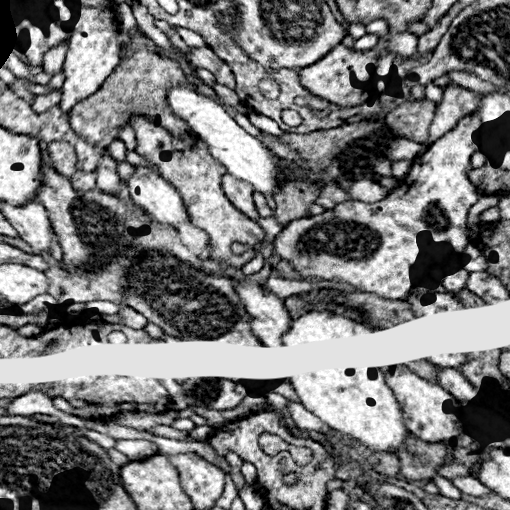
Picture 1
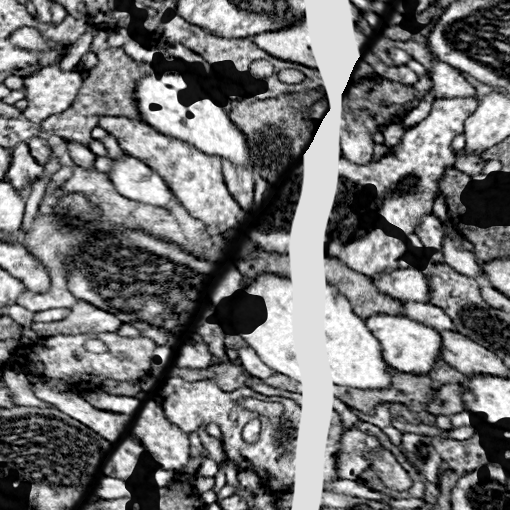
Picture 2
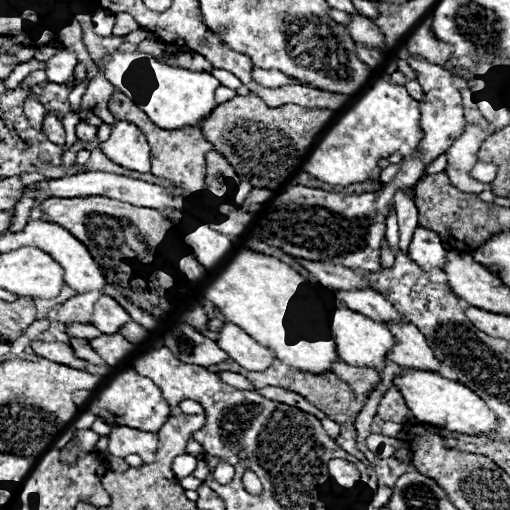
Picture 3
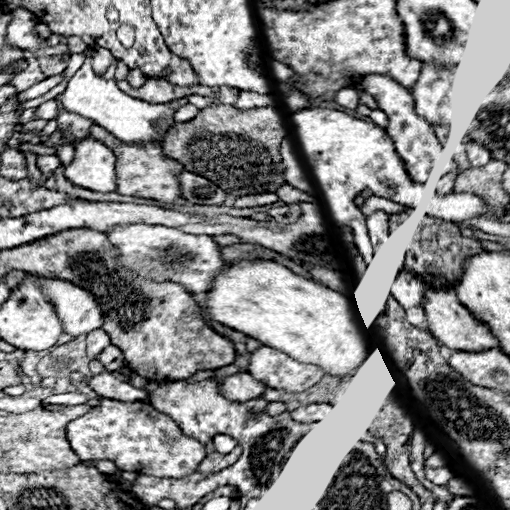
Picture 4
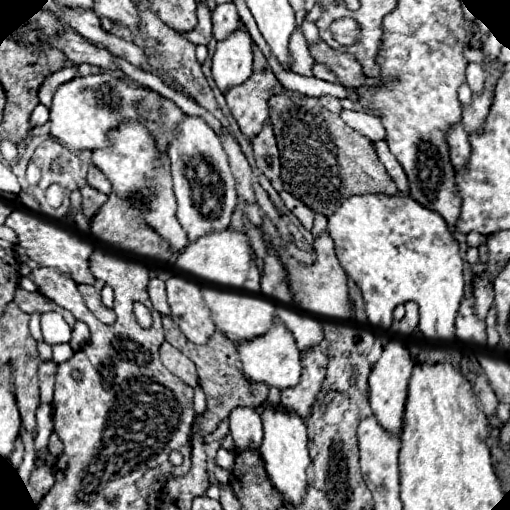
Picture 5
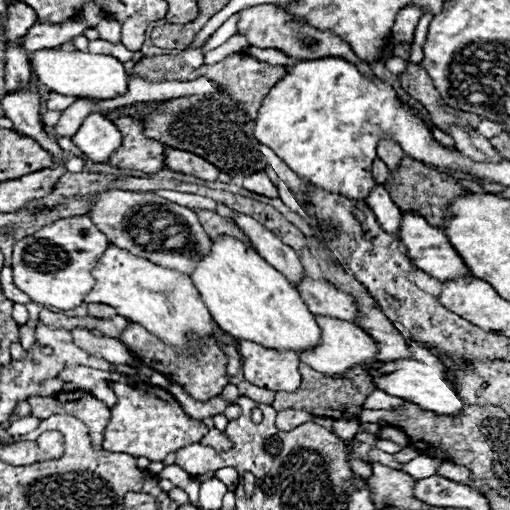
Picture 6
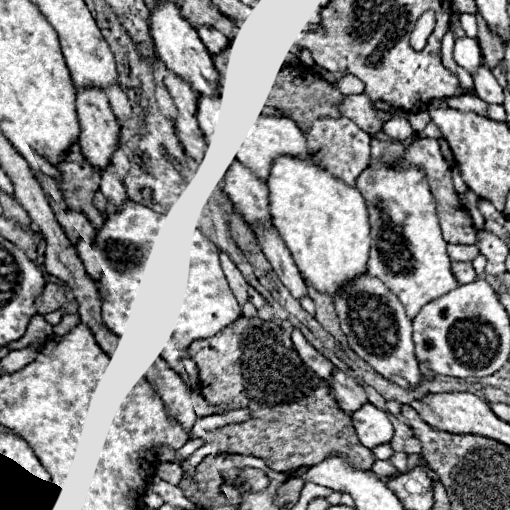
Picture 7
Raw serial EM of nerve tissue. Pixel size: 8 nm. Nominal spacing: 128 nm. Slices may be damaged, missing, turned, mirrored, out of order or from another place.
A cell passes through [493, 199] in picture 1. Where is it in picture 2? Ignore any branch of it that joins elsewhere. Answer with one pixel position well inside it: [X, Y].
[440, 210]

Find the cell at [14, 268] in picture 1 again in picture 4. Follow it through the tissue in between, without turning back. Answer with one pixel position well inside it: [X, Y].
[29, 322]

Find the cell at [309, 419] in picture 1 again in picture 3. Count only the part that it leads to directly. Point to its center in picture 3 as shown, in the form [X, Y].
[252, 357]

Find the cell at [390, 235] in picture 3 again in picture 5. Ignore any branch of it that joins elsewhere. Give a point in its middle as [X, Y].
[394, 250]

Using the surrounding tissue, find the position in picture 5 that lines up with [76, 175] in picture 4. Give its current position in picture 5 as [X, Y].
[217, 66]

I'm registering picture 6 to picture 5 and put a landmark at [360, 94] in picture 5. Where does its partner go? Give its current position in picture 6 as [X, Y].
[199, 39]

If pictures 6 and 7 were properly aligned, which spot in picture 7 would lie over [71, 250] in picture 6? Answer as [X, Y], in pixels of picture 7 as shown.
[446, 337]

